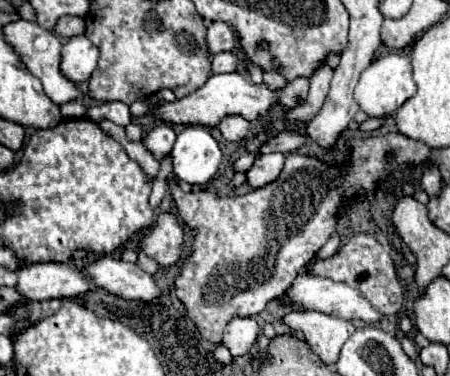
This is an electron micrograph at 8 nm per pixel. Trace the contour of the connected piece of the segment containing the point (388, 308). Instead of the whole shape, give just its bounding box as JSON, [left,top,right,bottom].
[307,234,403,316]

